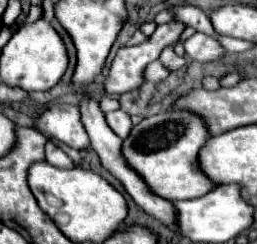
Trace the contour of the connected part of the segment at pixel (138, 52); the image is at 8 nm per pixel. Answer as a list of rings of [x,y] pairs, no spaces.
[[[177,21],[158,25],[148,41],[134,47],[120,47],[112,61],[110,75],[104,81],[106,93],[120,95],[144,85],[146,67],[160,57],[165,46],[174,43],[172,39],[179,39],[185,28],[184,24]]]

